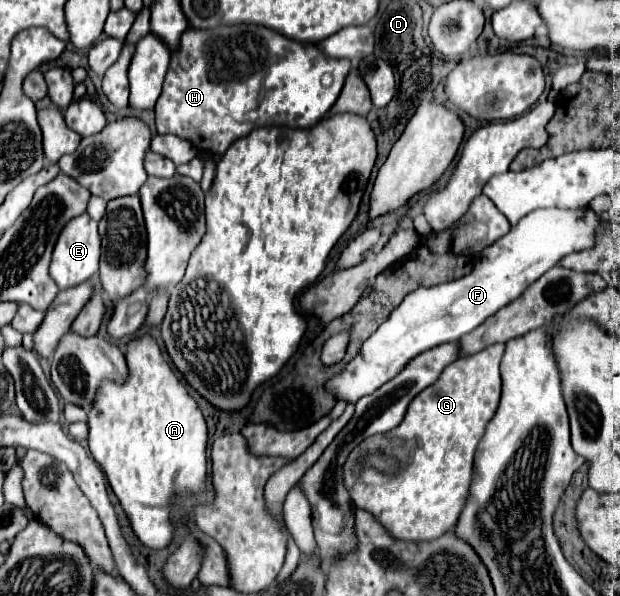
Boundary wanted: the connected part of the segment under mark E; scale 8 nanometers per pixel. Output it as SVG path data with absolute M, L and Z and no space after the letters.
M85 212L83 216L77 216L77 220L69 220L59 234L59 240L55 244L53 260L51 260L51 278L57 282L61 290L77 286L91 276L97 274L99 270L99 256L101 256L101 240L97 234L97 222L89 218Z

